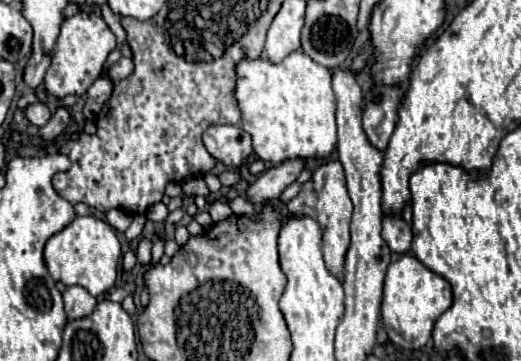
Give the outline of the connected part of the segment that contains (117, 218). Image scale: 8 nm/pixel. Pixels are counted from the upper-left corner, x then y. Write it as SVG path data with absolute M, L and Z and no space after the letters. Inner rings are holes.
M111 209L107 213L107 223L119 231L125 231L129 225L131 225L133 217L127 215L127 211L119 211L119 209Z

